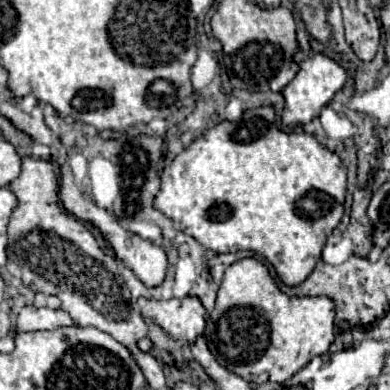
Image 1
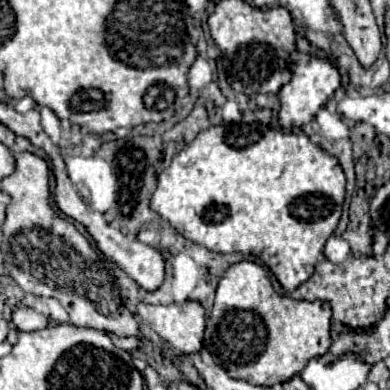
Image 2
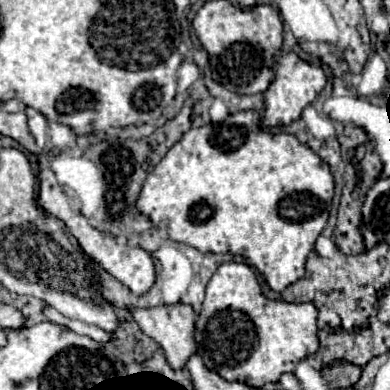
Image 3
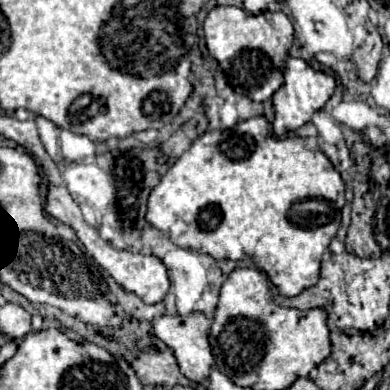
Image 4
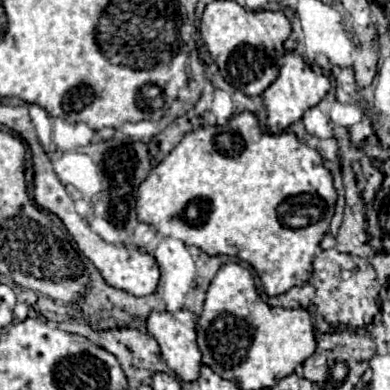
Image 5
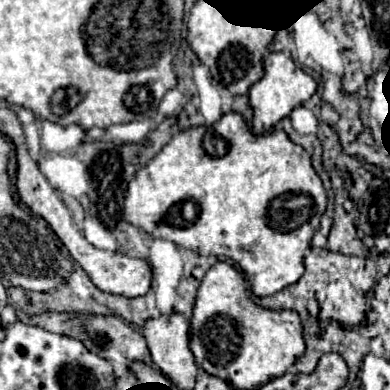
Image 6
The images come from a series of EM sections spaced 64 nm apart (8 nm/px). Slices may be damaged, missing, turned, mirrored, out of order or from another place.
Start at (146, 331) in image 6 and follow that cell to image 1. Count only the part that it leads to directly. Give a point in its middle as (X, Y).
(184, 319)

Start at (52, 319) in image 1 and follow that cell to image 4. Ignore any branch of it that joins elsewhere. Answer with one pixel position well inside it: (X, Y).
(12, 319)

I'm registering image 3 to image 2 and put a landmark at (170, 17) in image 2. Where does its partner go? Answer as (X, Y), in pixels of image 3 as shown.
(160, 16)

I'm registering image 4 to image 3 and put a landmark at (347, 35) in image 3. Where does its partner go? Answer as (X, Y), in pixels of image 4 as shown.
(360, 38)

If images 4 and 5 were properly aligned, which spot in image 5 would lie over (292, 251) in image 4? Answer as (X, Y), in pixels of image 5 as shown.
(284, 246)

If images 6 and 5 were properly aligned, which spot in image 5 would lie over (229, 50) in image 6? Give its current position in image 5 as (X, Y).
(238, 52)

